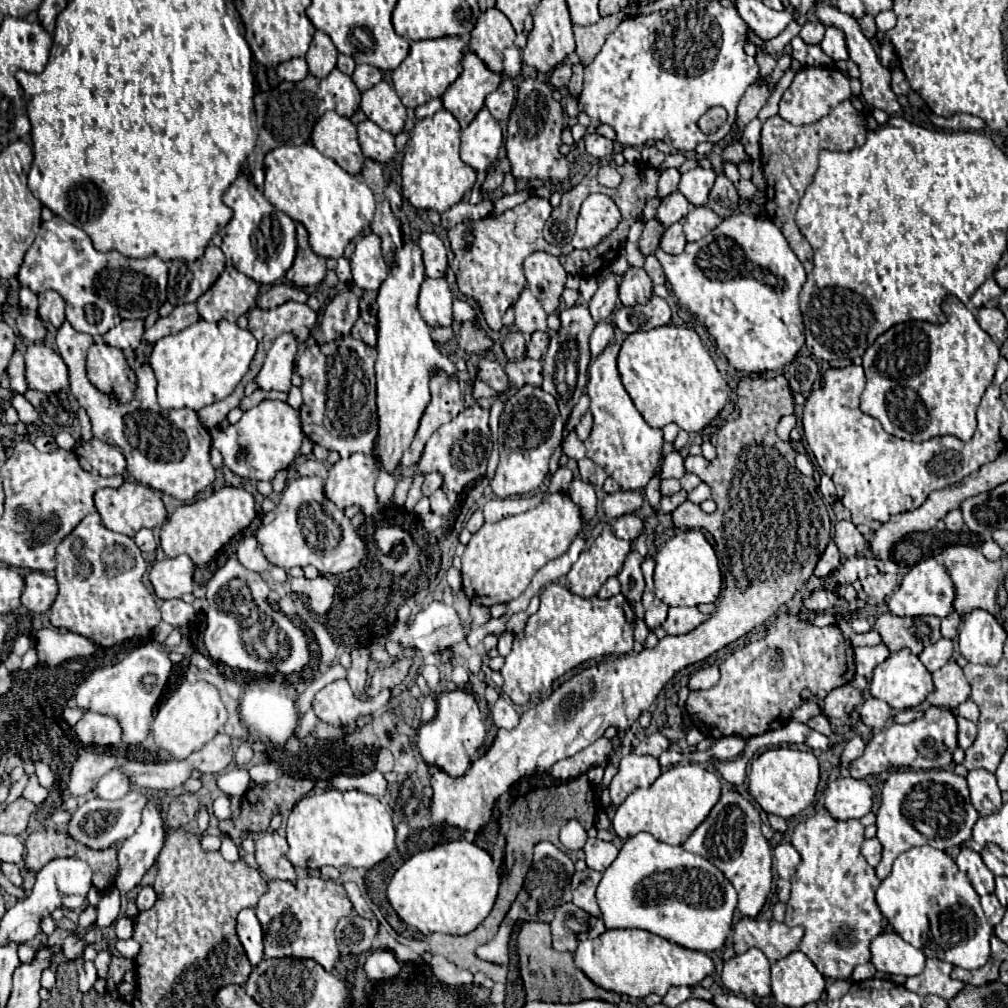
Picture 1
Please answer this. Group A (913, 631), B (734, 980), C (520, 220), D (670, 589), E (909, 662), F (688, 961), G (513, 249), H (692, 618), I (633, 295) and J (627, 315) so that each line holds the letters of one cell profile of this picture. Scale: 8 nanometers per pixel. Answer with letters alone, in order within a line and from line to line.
A
B
C G
D
E
F
H
I
J

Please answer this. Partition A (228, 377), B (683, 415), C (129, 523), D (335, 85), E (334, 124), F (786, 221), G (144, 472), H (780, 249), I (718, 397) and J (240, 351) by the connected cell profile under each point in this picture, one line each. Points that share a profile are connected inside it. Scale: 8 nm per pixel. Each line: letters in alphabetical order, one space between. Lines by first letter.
A J
B I
C
D
E
F
G
H

